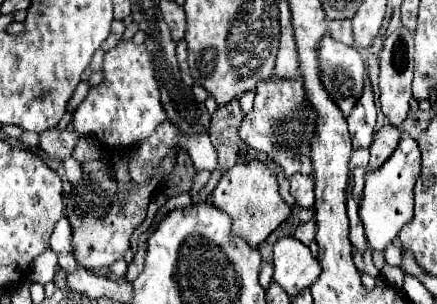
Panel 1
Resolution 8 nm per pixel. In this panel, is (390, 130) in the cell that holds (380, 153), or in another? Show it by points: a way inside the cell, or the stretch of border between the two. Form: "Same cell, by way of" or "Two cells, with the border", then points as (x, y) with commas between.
Same cell, by way of (379, 145)

